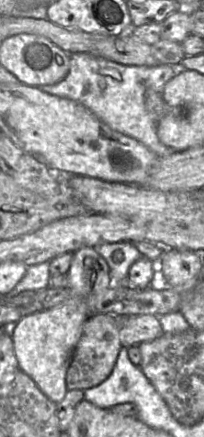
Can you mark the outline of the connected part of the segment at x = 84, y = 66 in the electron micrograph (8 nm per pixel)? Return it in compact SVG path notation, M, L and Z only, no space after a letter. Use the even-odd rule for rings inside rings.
M89 52L70 54L69 71L65 78L56 84L38 86L40 90L83 104L111 129L142 143L157 157L165 158L172 149L160 142L157 135L157 123L145 107L146 92L160 91L161 84L177 74L177 67L172 65L140 66L123 65ZM99 76L104 76L105 89L98 85Z

